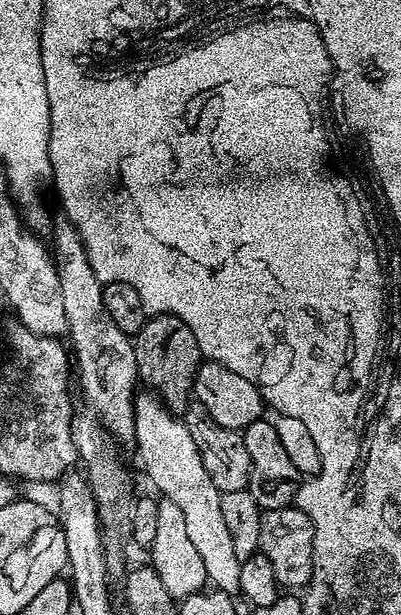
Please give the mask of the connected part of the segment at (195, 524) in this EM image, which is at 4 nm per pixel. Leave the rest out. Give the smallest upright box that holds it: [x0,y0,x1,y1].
[133,392,241,596]

